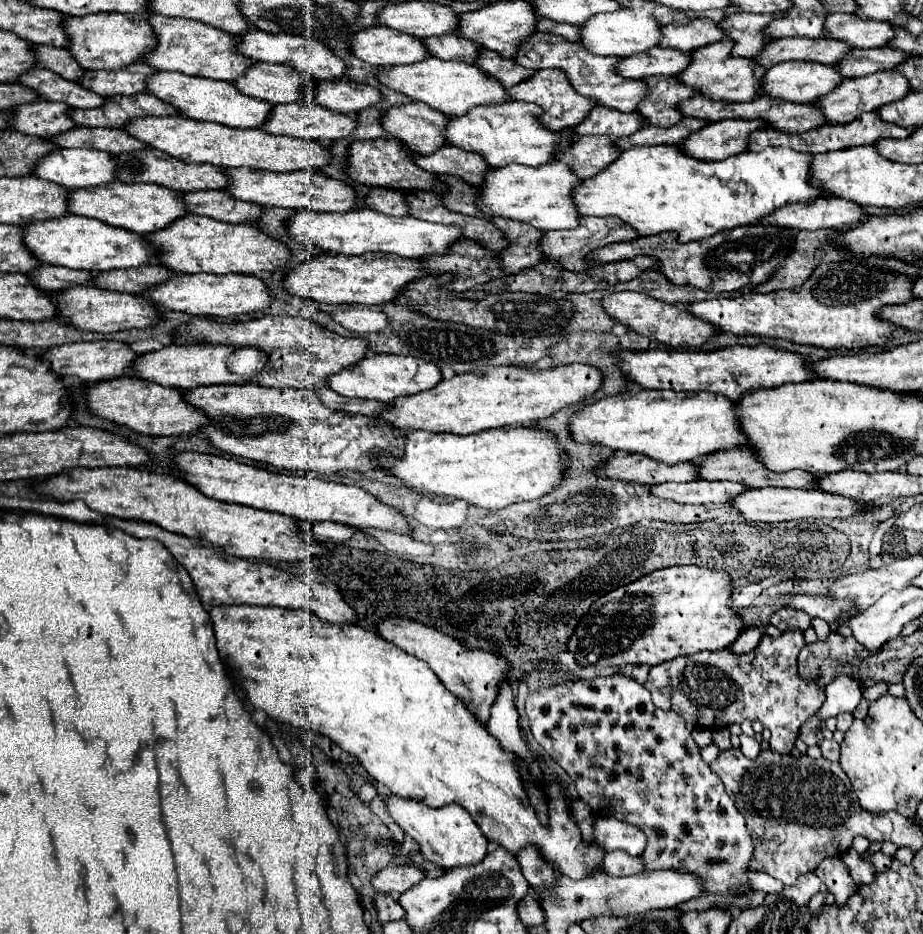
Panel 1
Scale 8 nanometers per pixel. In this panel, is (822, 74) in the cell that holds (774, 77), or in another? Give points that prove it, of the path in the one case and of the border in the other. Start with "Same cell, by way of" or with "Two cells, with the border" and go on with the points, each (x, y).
Same cell, by way of (798, 74)

